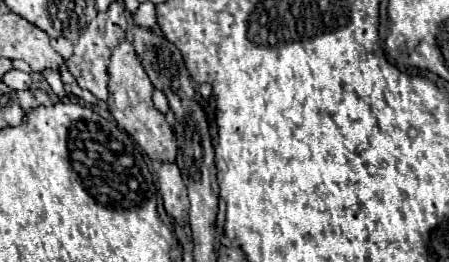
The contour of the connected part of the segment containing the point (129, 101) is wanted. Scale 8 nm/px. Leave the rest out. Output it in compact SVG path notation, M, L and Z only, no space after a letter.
M121 42L113 54L111 54L111 64L109 64L109 90L111 98L107 100L107 106L111 114L115 116L117 124L149 154L149 158L159 164L159 162L173 162L177 156L177 140L173 130L169 128L165 116L153 106L151 96L153 96L153 86L131 46L131 42Z

